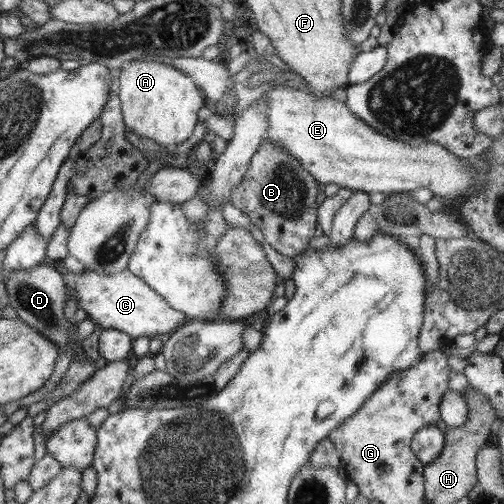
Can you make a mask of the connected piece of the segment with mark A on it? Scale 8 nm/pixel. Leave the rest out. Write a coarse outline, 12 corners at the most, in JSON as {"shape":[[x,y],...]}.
{"shape":[[130,61],[115,87],[125,126],[169,149],[207,104],[187,74]]}

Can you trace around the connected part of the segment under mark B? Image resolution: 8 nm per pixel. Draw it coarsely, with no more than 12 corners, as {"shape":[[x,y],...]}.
{"shape":[[269,140],[229,201],[296,257],[322,185]]}

